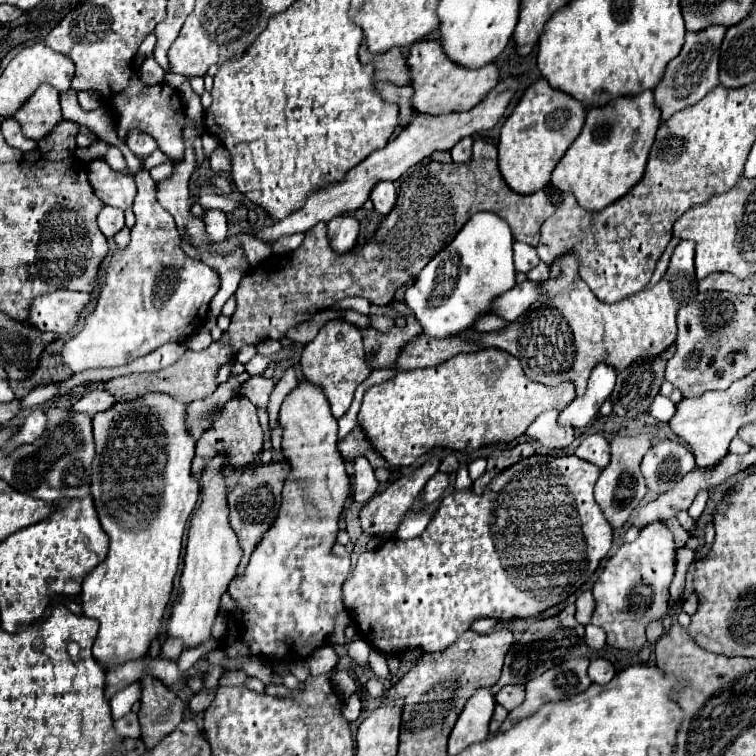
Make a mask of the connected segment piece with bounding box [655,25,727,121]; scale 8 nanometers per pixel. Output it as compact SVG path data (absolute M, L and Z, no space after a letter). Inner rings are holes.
M711 25L707 29L689 31L685 35L685 45L681 53L667 65L663 79L655 87L655 103L661 109L661 121L667 121L681 107L697 103L701 97L707 95L709 89L719 85L719 51L725 31L727 29L721 25Z

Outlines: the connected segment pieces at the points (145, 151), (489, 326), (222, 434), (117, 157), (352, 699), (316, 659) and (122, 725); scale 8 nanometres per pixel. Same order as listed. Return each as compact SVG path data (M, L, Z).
M131 131L127 137L127 147L139 157L139 159L147 159L155 149L157 149L157 141L141 131Z
M485 313L477 319L477 323L473 323L473 329L475 331L495 331L495 329L505 327L505 325L507 325L507 321L503 321L501 317L497 319L497 315L493 315L493 313Z
M235 395L233 399L229 399L229 403L225 403L219 417L211 423L209 429L205 429L205 433L197 441L193 475L201 475L201 467L207 465L219 453L225 455L225 463L231 469L243 469L243 467L251 465L259 457L261 451L263 451L263 431L259 425L257 407L245 395Z
M109 145L107 153L103 155L103 161L105 161L111 169L117 169L117 171L129 171L129 169L127 169L127 163L125 163L125 159L123 159L123 155L121 155L121 151L119 151L115 145Z
M353 693L345 699L345 705L343 705L343 715L349 719L349 721L355 721L361 713L361 695L359 693Z
M325 645L325 647L319 647L309 659L309 669L313 675L321 675L321 673L327 673L327 671L333 671L335 665L337 665L337 655L333 651L331 645Z
M127 713L125 717L117 719L117 721L115 721L115 731L117 731L121 737L139 737L141 731L139 731L137 713Z

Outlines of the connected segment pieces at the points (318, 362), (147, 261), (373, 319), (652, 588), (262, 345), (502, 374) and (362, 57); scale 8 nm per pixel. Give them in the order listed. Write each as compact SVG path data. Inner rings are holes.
M333 319L327 325L323 325L321 331L317 333L317 337L311 343L307 343L303 349L301 363L299 363L301 371L309 383L319 385L323 389L323 393L331 405L333 417L341 417L349 409L357 385L361 381L365 381L367 375L371 373L363 355L365 353L363 353L359 329L341 319Z
M149 171L135 175L137 197L133 213L137 217L131 229L131 241L125 249L115 249L95 309L85 317L81 331L67 339L61 349L63 363L73 371L97 367L119 367L149 355L165 343L183 343L191 333L203 327L207 305L219 291L219 273L189 257L181 249L181 235L173 217L157 201L157 183Z
M369 315L369 325L381 333L387 333L389 329L395 327L395 321L387 315Z
M653 521L645 525L639 533L639 537L633 543L625 543L619 547L619 551L609 557L605 569L601 571L599 579L593 585L593 597L595 597L595 611L591 623L597 627L603 627L607 633L607 643L617 649L641 649L645 645L645 627L657 619L661 619L667 613L669 605L669 585L673 581L675 573L675 539L671 529L663 521Z
M265 340L256 345L259 354L271 356L279 352L283 346L278 340Z
M487 347L475 353L461 353L445 363L427 369L401 371L385 383L379 383L365 391L363 405L359 411L359 423L371 441L371 445L387 459L393 467L413 465L419 455L427 453L433 447L449 447L457 451L473 451L481 445L513 441L527 431L527 427L545 411L545 409L563 409L575 399L575 387L569 381L563 381L555 387L537 383L529 379L521 363L507 351Z
M363 45L359 49L359 61L363 65L369 61L373 63L377 81L389 81L395 85L411 85L407 57L401 53L401 49L391 49L381 55L371 55L369 49Z

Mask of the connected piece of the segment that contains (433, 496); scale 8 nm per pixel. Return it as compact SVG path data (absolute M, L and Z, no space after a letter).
M437 472L425 485L422 495L426 505L440 499L444 490L448 486L448 474Z

